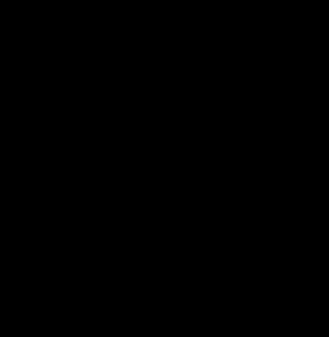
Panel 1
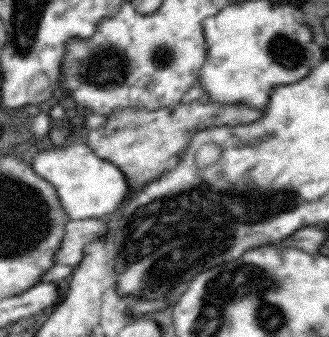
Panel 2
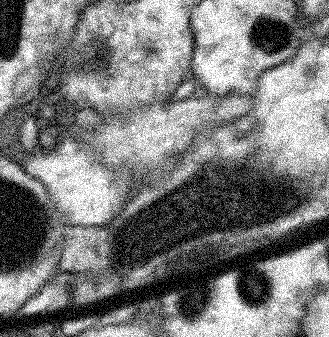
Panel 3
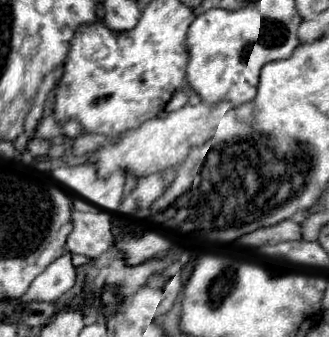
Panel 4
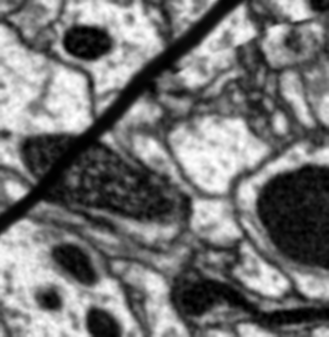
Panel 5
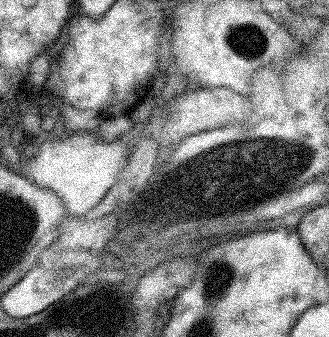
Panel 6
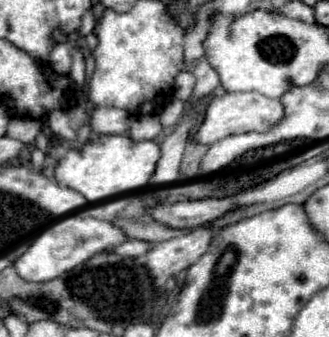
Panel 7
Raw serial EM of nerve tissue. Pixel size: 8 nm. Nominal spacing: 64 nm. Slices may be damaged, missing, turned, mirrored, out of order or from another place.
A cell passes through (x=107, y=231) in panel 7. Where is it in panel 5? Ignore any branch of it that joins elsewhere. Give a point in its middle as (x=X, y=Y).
(x=255, y=274)

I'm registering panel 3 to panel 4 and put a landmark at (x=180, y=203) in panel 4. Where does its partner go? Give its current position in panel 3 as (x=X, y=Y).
(x=191, y=180)

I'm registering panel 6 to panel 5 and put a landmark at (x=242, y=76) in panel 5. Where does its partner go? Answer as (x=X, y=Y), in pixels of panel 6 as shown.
(x=42, y=103)

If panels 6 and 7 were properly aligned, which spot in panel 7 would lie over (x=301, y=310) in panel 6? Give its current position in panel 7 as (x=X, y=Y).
(x=308, y=294)

